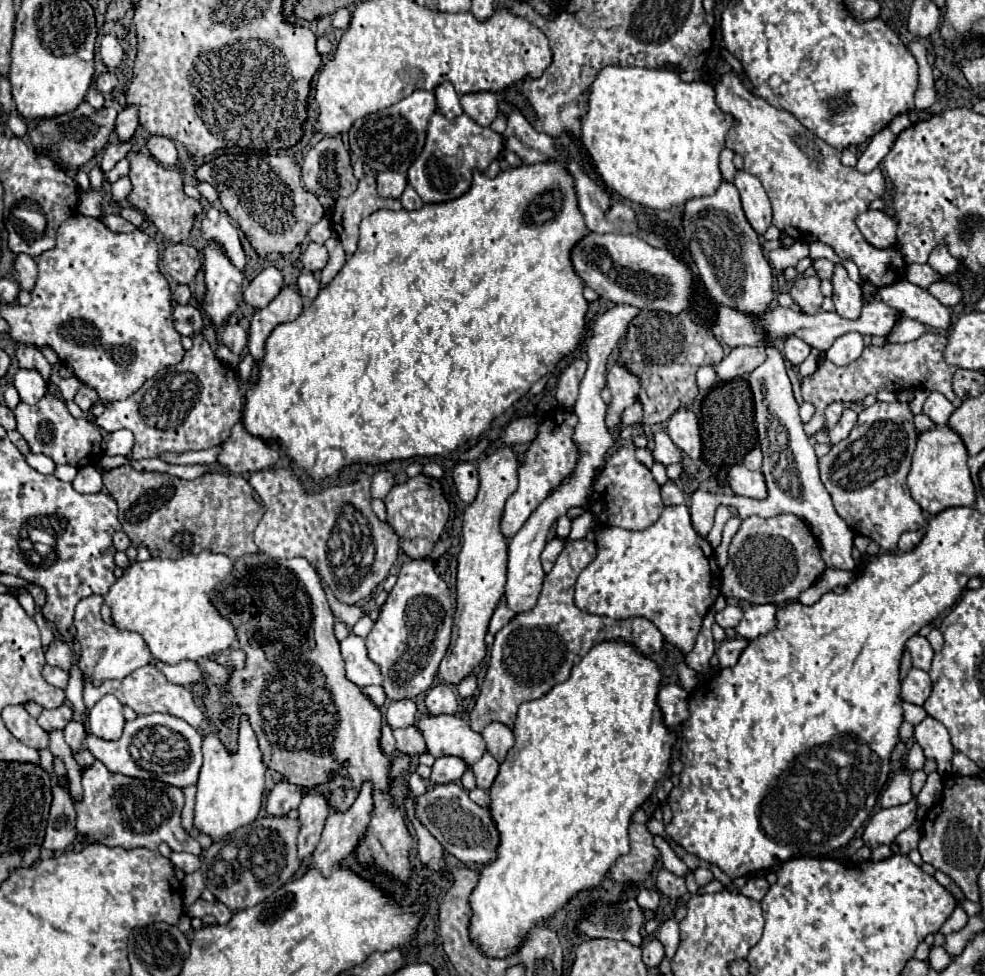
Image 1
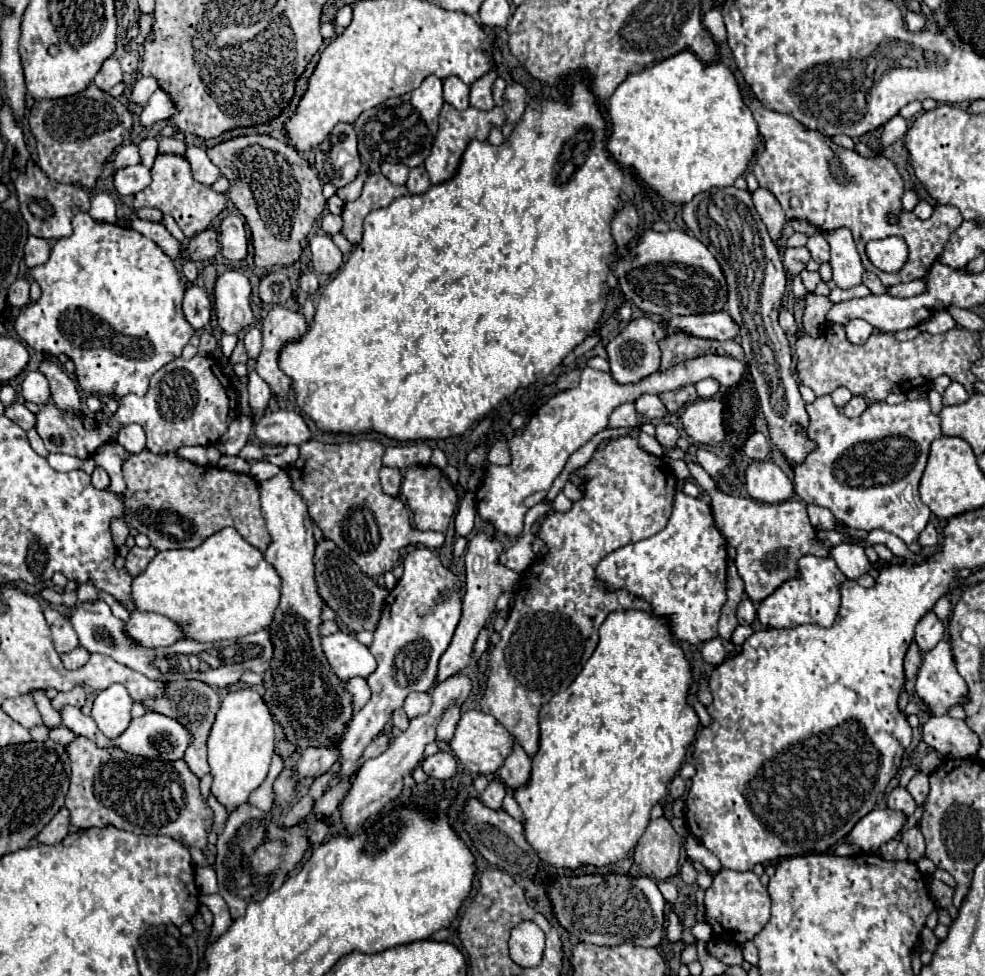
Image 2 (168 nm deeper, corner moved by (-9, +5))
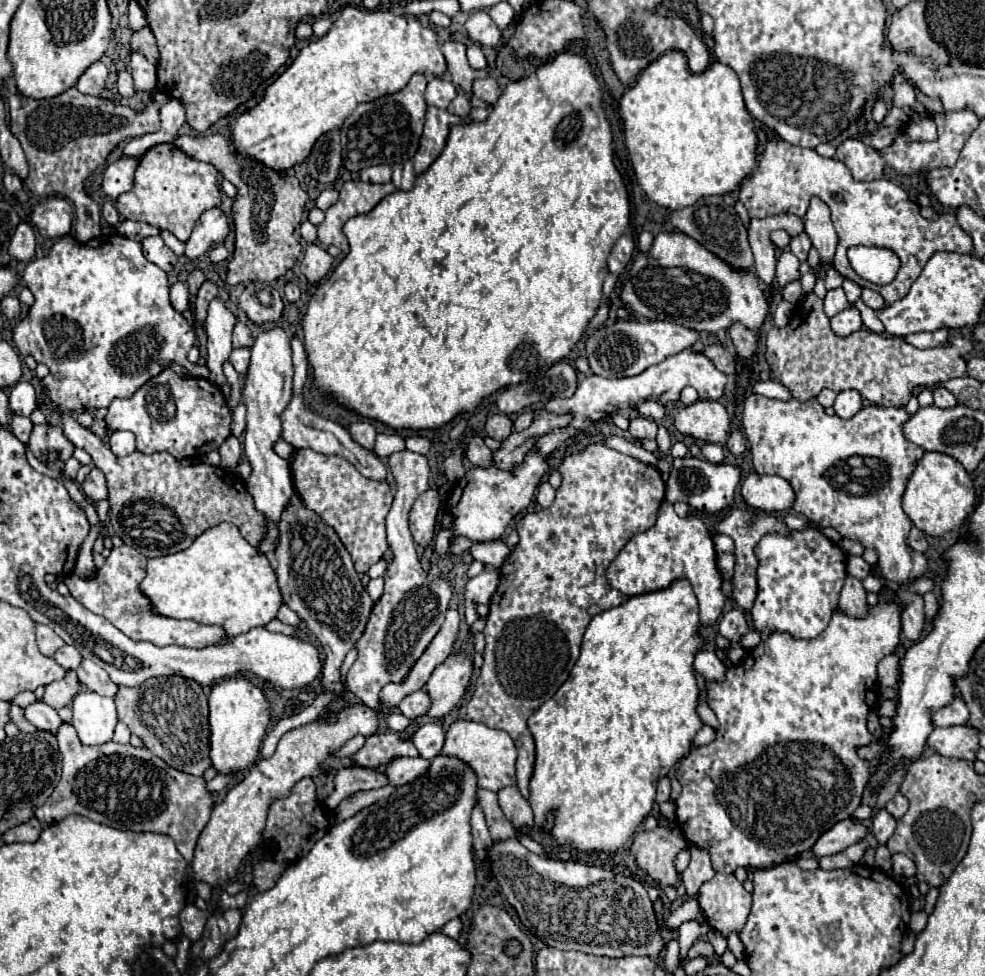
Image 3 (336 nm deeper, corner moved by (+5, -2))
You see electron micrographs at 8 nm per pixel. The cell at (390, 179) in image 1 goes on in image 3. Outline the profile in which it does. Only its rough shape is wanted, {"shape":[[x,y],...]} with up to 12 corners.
{"shape":[[388,165],[362,169],[362,181],[390,183],[392,169]]}

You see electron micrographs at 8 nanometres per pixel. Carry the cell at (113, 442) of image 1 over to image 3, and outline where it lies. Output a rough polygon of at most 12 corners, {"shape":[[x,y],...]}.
{"shape":[[114,431],[110,449],[118,457],[136,451],[136,437],[130,431]]}

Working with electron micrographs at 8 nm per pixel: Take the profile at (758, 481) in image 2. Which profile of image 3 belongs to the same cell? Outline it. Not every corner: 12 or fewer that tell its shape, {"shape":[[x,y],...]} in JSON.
{"shape":[[752,473],[742,497],[764,513],[794,505],[792,485],[778,475]]}

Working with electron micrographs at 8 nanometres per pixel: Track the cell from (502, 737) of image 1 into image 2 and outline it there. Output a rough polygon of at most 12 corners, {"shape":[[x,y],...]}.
{"shape":[[518,742],[498,776],[516,790],[530,778],[530,756]]}

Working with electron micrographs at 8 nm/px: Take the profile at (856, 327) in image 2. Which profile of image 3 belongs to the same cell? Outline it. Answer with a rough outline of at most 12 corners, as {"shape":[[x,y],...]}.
{"shape":[[854,305],[830,319],[834,333],[846,337],[862,327]]}

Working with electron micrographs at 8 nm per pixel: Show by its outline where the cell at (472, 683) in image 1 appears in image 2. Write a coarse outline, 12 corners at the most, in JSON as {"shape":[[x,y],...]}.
{"shape":[[490,626],[480,632],[474,646],[474,658],[480,662],[490,646],[488,632]]}

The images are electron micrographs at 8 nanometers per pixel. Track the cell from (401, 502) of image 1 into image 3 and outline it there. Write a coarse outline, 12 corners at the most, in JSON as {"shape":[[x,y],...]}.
{"shape":[[428,489],[410,509],[414,543],[432,543],[438,491]]}

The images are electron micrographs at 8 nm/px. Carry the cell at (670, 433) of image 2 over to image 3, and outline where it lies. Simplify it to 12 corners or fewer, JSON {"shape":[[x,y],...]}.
{"shape":[[646,417],[630,419],[630,435],[656,437],[656,423]]}

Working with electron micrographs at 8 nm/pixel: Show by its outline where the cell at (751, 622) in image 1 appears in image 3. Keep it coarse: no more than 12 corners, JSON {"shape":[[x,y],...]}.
{"shape":[[814,525],[754,553],[762,637],[818,637],[846,553]]}

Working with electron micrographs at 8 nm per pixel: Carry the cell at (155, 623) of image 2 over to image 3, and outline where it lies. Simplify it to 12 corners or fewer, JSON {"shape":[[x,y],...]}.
{"shape":[[112,547],[70,595],[134,641],[202,649],[224,627],[156,615],[140,591],[146,557]]}

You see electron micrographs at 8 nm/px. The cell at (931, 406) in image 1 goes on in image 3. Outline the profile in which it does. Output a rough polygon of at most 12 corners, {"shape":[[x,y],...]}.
{"shape":[[946,387],[934,391],[934,405],[952,409],[956,397]]}

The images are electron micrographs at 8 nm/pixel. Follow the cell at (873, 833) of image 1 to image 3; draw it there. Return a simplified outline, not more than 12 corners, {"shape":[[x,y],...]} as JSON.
{"shape":[[854,819],[834,823],[812,847],[816,859],[858,843],[866,827]]}

